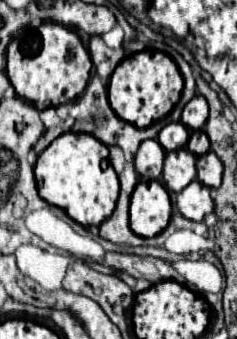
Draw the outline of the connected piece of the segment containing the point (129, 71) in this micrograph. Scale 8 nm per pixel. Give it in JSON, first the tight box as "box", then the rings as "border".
{"box":[108,51,182,127],"border":[[[140,51],[128,55],[112,73],[108,101],[120,119],[132,123],[134,127],[150,127],[172,111],[180,99],[182,85],[182,75],[168,55],[160,51]]]}

